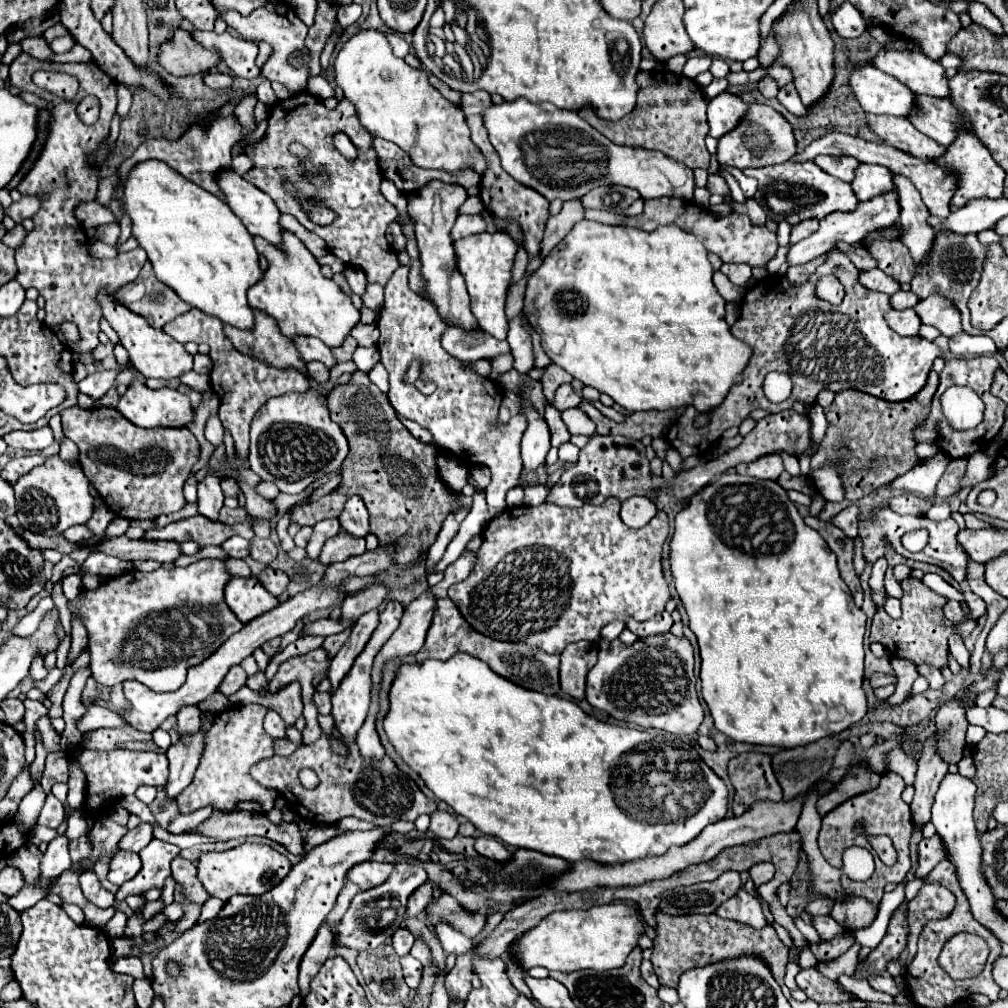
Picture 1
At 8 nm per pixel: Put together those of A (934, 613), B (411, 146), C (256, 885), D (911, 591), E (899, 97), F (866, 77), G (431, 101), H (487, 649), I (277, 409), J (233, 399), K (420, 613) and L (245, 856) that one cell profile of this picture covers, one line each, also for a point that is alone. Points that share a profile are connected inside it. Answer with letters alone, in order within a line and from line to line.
A D
B G
C L
E F
H
I
J
K

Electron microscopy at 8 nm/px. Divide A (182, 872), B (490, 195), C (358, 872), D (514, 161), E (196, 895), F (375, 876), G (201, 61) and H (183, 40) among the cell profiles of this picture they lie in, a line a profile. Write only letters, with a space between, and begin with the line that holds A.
A E
B
C F
D
G H

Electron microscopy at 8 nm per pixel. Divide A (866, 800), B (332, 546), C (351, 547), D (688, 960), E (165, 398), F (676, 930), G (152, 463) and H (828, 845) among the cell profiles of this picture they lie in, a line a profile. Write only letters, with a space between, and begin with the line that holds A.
A H
B C
D F
E
G

